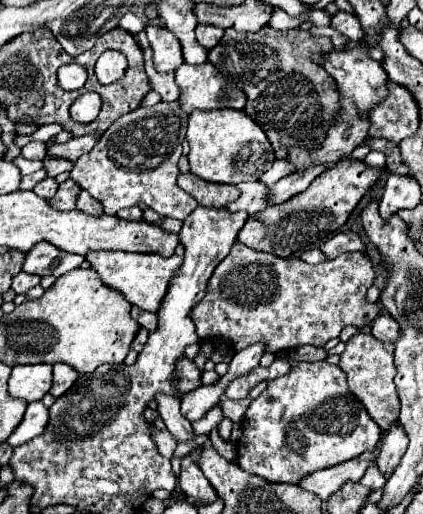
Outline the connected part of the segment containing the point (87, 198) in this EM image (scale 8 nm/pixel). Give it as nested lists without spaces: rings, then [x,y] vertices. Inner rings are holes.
[[[81,190],[79,198],[77,198],[77,208],[87,214],[93,214],[93,216],[103,214],[103,206],[99,206],[99,202],[95,202],[95,198],[91,198],[91,194],[87,194],[87,190]]]

